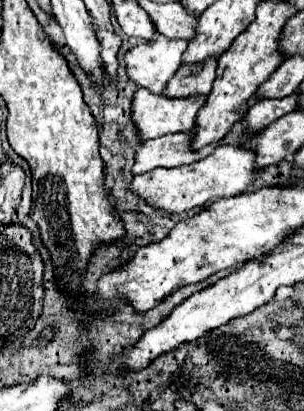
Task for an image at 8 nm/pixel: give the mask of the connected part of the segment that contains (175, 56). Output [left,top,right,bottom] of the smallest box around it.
[125,36,185,94]

